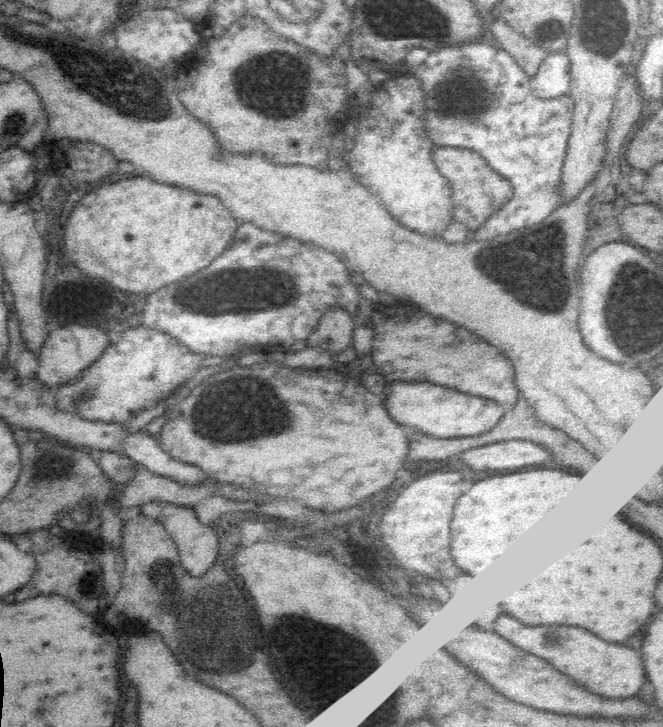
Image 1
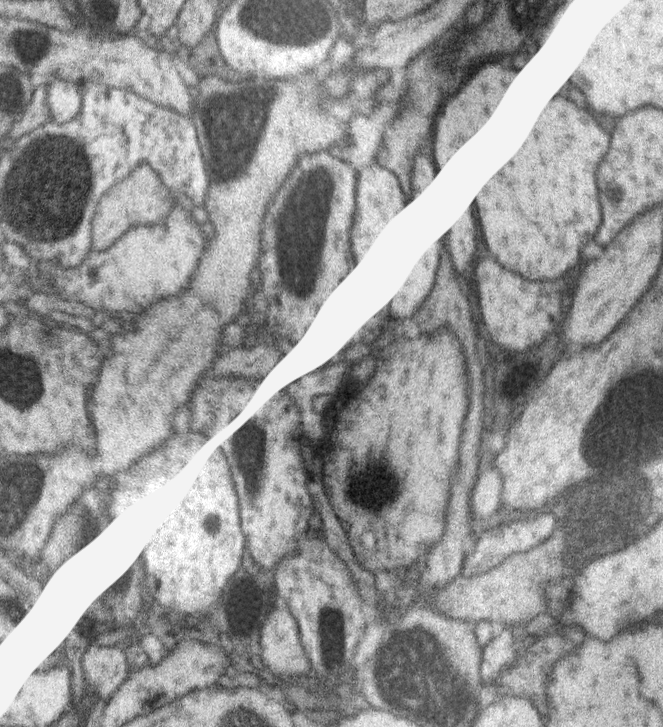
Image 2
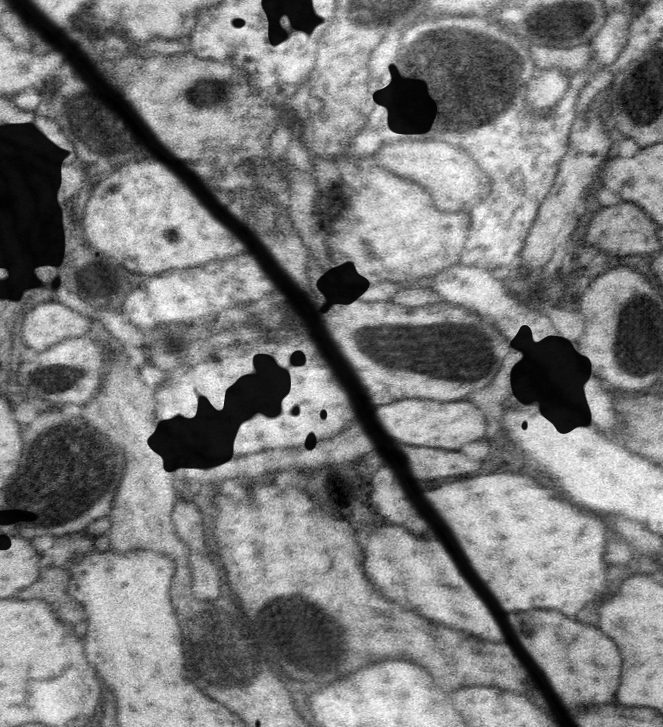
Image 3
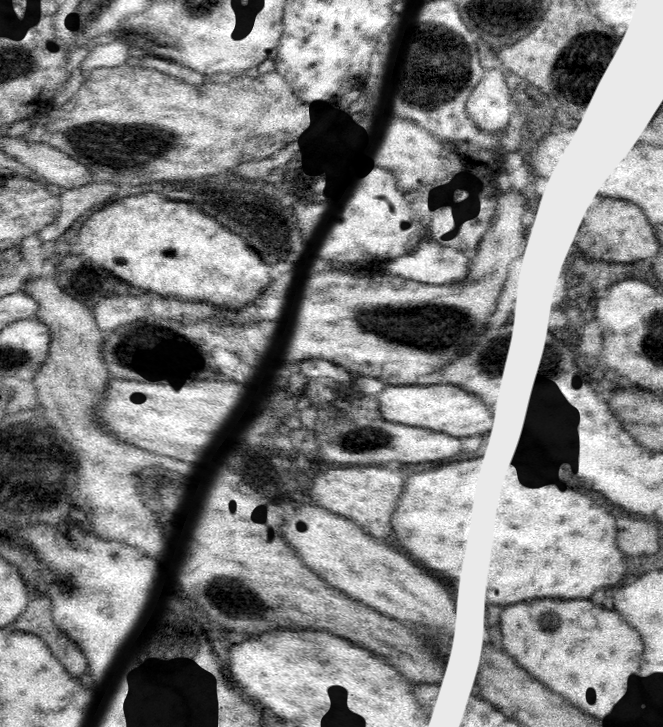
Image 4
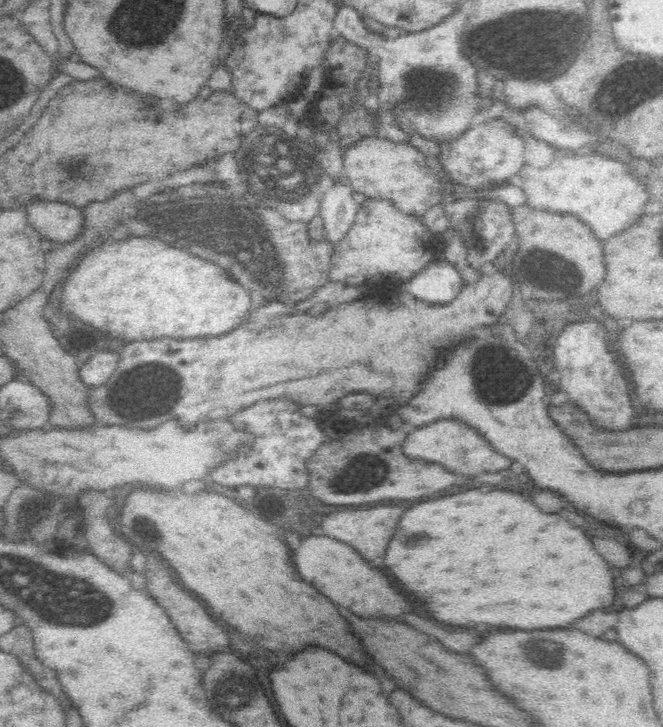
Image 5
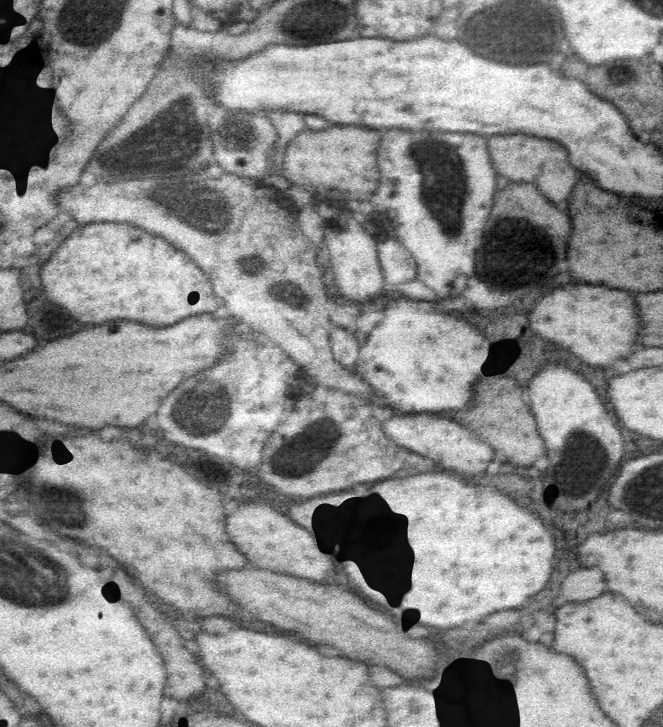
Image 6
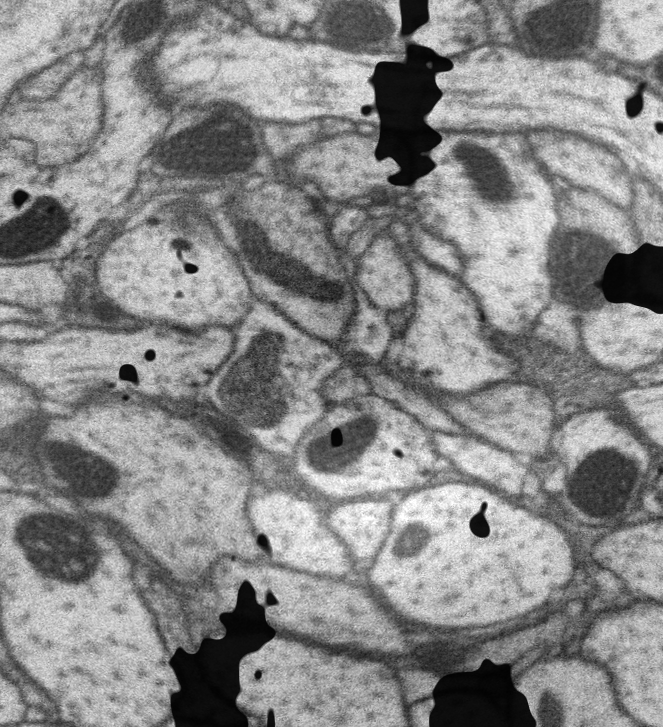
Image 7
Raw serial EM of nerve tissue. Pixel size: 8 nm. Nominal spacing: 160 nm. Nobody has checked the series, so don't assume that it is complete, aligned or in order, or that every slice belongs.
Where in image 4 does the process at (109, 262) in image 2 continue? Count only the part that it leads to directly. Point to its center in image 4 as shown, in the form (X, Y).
(363, 216)

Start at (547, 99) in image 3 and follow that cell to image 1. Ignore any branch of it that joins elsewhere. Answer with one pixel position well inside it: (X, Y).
(552, 81)

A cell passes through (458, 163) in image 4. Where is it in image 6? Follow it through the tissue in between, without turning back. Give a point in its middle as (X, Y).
(341, 162)

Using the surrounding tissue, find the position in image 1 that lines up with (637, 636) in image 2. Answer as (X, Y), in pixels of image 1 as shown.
(97, 688)

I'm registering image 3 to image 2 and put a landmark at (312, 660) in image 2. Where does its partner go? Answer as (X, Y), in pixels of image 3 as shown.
(63, 359)

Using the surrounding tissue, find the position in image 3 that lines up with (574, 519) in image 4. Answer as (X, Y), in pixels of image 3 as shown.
(551, 534)

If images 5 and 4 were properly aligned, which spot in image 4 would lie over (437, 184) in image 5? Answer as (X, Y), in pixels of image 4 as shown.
(429, 162)

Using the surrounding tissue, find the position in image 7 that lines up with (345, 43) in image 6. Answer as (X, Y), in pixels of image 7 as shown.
(391, 54)

